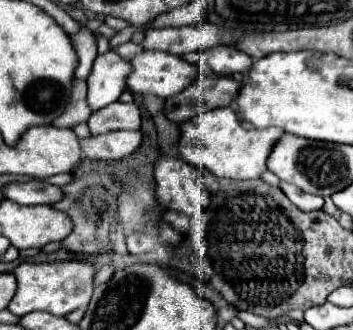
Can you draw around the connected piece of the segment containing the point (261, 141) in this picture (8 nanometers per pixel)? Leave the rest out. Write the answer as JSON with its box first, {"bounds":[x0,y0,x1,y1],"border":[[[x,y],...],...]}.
{"bounds":[178,108,282,180],"border":[[[214,108],[200,114],[192,122],[182,124],[182,136],[178,142],[178,154],[198,168],[210,170],[214,176],[232,178],[232,180],[254,180],[260,178],[268,168],[266,160],[274,144],[282,138],[280,128],[266,130],[246,130],[240,126],[236,112],[232,108]]]}

